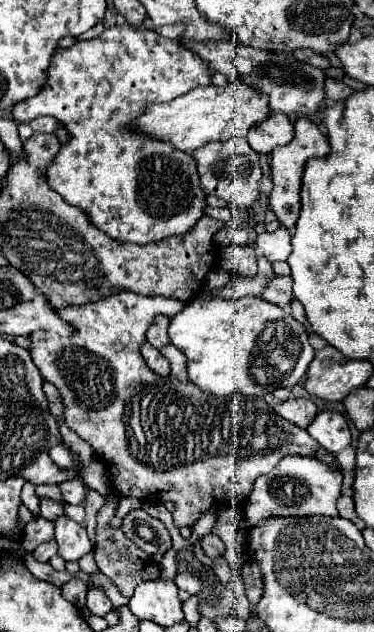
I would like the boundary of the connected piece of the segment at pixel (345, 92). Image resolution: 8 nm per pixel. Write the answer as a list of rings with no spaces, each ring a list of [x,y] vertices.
[[[326,77],[326,97],[328,97],[328,99],[332,99],[332,101],[342,101],[342,99],[346,99],[350,93],[352,93],[352,89],[350,89],[348,85],[344,85],[344,83],[338,81],[338,79]]]

